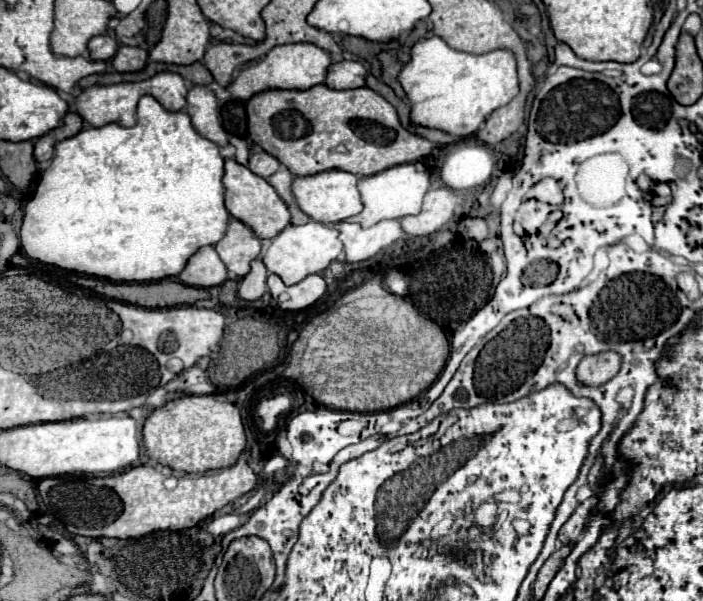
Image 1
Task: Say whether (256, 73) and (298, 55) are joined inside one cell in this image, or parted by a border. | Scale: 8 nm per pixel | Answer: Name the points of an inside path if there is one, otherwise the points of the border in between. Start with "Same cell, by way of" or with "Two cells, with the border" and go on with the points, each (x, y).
Same cell, by way of (276, 77)

